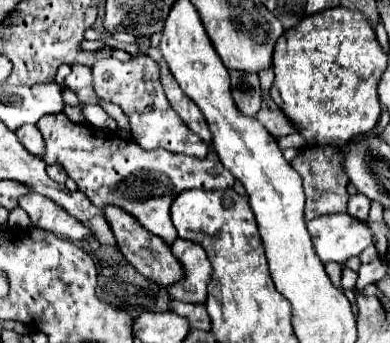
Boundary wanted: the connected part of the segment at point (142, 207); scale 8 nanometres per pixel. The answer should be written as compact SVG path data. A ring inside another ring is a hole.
M64 113L44 115L44 119L40 119L40 123L38 123L38 129L40 129L40 133L44 137L44 143L46 143L46 149L44 149L44 155L42 155L42 161L46 165L52 165L52 163L62 165L66 175L76 181L78 189L96 207L104 209L106 205L114 205L114 207L124 209L146 231L152 231L154 235L164 239L168 245L172 245L178 237L176 229L172 227L170 215L168 215L170 203L178 193L182 193L186 189L230 189L234 185L234 175L222 165L222 161L218 159L218 155L214 151L210 151L204 159L188 157L188 155L176 155L176 153L170 153L170 151L164 151L164 149L146 151L136 141L122 139L116 131L96 129L96 127L86 125L86 123L72 123Z

